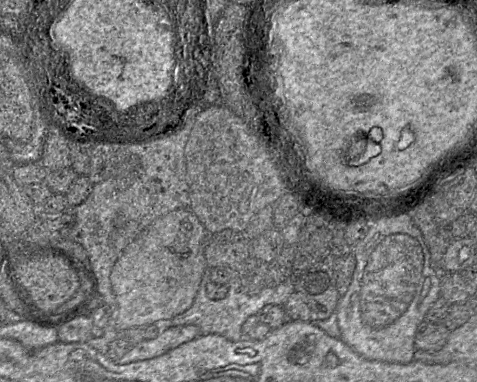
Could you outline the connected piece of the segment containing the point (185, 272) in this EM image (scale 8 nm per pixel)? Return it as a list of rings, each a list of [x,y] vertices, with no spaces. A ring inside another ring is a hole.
[[[177,209],[158,217],[121,252],[110,274],[116,308],[111,308],[111,324],[122,332],[133,327],[146,327],[156,322],[170,321],[192,305],[203,275],[208,269],[205,247],[209,234],[196,215],[188,209]]]

